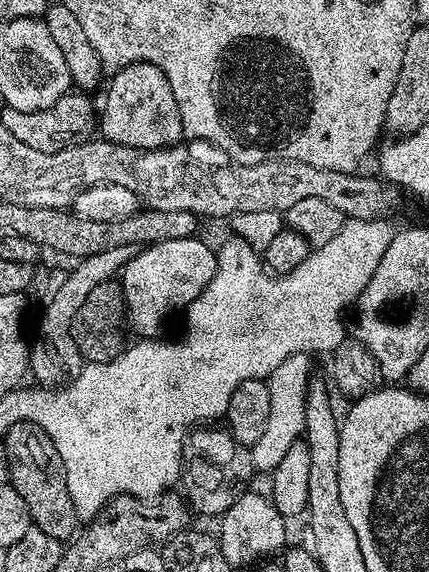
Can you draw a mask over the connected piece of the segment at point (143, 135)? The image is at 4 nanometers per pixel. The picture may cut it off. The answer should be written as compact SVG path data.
M132 63L112 72L105 108L99 111L99 135L108 143L135 149L175 147L182 142L181 114L175 93L160 69L150 63Z

